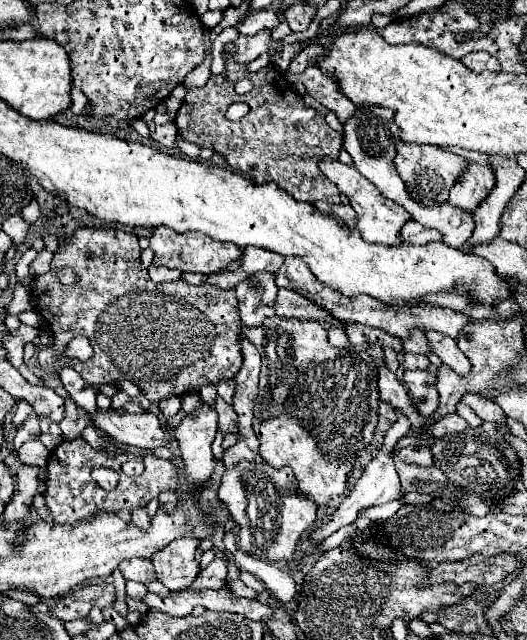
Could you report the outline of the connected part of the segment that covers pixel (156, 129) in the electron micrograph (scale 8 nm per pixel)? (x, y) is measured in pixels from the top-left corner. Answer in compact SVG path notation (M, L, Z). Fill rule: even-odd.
M153 121L149 123L149 133L151 139L161 143L167 149L175 149L175 125L173 123L165 123L165 125L155 125Z

